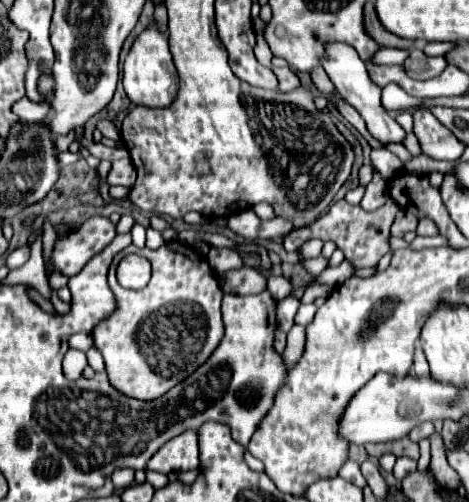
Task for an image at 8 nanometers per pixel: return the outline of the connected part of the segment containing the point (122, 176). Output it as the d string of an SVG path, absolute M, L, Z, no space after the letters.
M123 158L123 160L113 162L113 168L107 176L107 182L131 188L135 184L135 178L137 178L137 174L135 174L135 168L133 168L133 162L129 158Z

